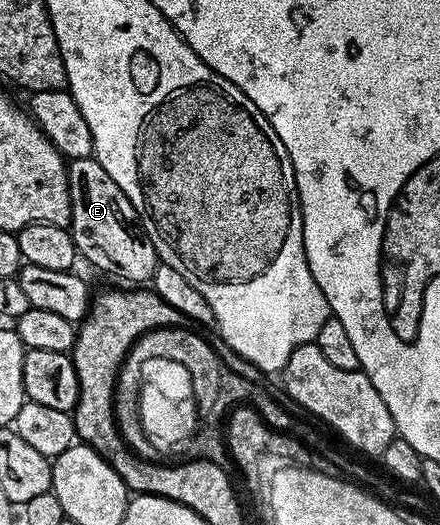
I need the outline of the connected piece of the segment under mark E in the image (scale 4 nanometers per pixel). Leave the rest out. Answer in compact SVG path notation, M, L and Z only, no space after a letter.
M95 157L72 160L68 169L71 234L80 258L117 279L126 279L129 282L126 284L148 284L159 266L157 250L141 228L131 201L127 201L127 193L111 181L107 169Z

